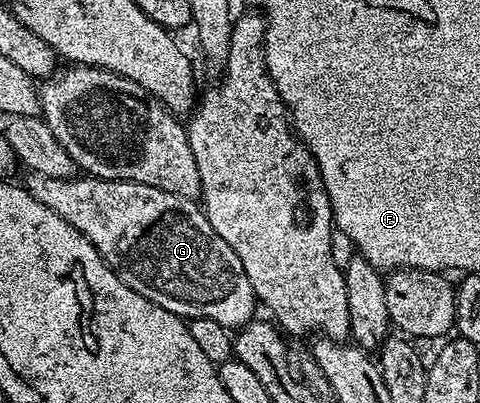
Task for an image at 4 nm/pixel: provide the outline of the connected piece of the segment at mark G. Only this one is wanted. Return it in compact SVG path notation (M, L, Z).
M30 172L27 177L27 180L24 181L24 187L27 192L32 194L32 198L36 198L38 202L44 202L44 206L48 206L48 210L60 214L60 218L64 218L64 222L68 222L73 228L80 230L80 234L84 234L84 238L88 238L88 242L92 242L92 246L100 254L103 262L128 287L136 290L136 294L148 298L156 306L160 306L172 314L181 316L187 321L192 321L196 318L212 318L212 322L220 322L220 326L224 326L227 330L237 330L243 324L249 324L251 320L255 319L256 312L254 312L254 308L256 309L256 297L252 290L252 282L248 282L248 274L244 274L244 266L240 262L236 250L232 250L232 246L228 246L228 242L224 242L224 238L220 238L220 234L216 234L212 230L205 211L191 197L177 196L168 190L160 190L156 186L148 186L147 184L137 184L131 180L100 180L97 176L89 174L75 174L69 180L65 180L64 178L48 178L39 172Z

